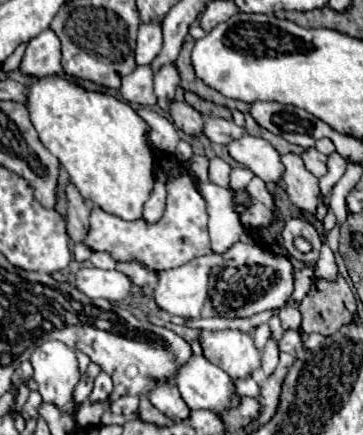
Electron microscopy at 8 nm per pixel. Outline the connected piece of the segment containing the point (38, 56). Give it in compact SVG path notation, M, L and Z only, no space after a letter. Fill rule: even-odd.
M46 30L28 42L20 68L26 76L62 74L60 60L62 60L60 40L54 34L54 30Z

